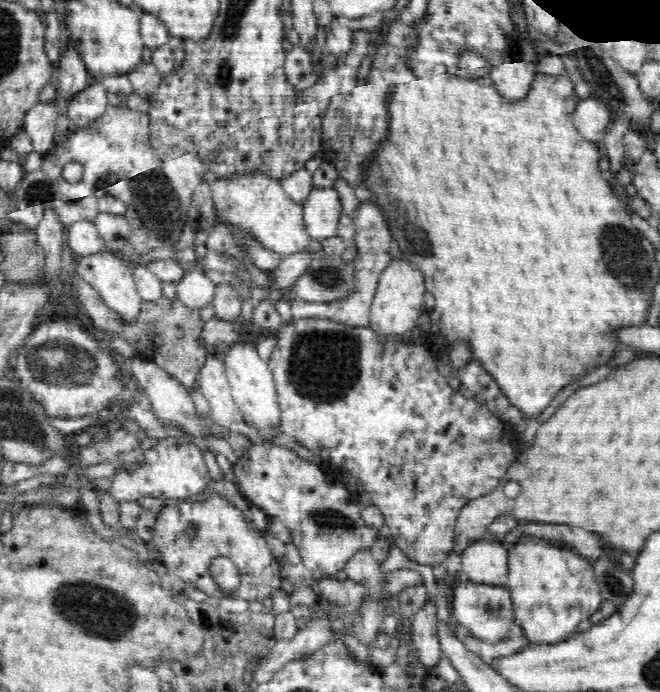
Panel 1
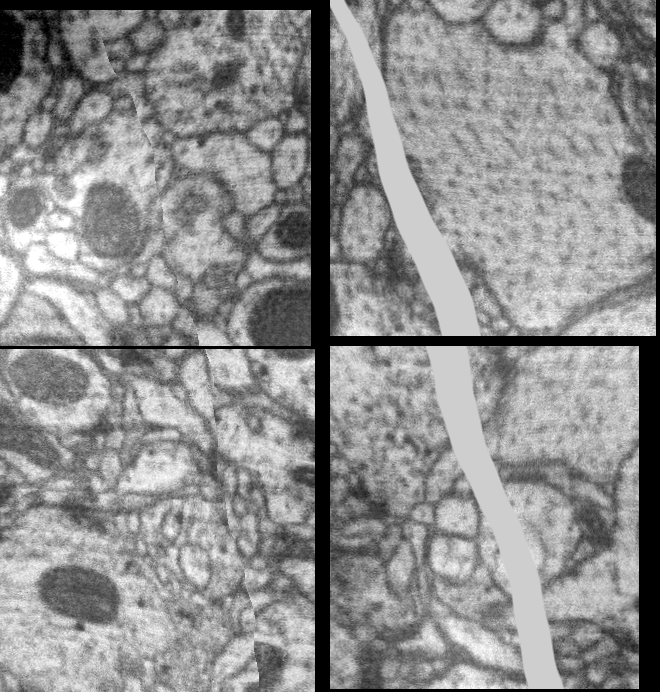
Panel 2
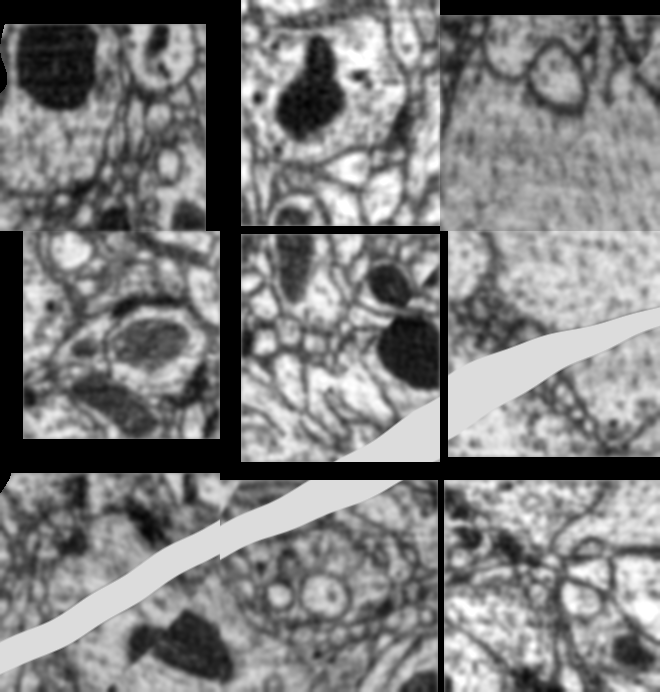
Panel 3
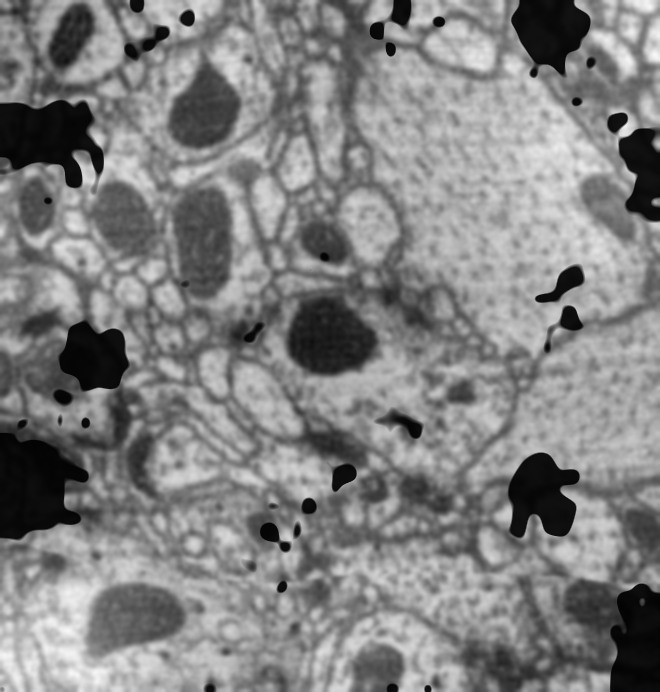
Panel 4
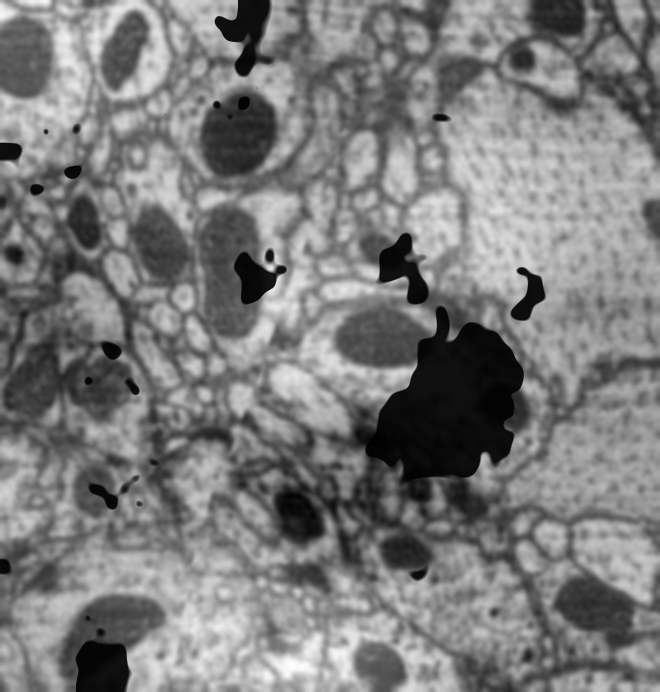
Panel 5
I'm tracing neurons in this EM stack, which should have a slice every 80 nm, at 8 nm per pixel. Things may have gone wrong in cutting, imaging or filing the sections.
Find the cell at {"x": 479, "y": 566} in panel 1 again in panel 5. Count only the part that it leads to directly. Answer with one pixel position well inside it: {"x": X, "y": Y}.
{"x": 554, "y": 537}

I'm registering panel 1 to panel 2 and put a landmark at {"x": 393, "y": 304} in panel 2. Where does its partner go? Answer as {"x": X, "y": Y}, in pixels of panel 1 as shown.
{"x": 425, "y": 367}

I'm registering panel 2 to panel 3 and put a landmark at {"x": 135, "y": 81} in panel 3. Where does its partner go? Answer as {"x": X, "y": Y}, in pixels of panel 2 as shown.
{"x": 72, "y": 76}

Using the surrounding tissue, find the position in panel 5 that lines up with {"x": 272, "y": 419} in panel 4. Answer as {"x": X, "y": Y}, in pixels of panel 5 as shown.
{"x": 306, "y": 408}

